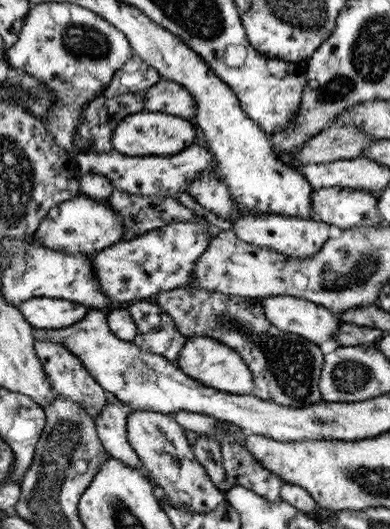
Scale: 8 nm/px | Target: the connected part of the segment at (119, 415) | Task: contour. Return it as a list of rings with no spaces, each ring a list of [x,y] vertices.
[[[106,393],[106,397],[106,402],[95,419],[95,430],[104,451],[147,476],[146,469],[142,467],[136,452],[126,439],[126,415],[133,412],[132,408],[118,401],[110,393]]]

